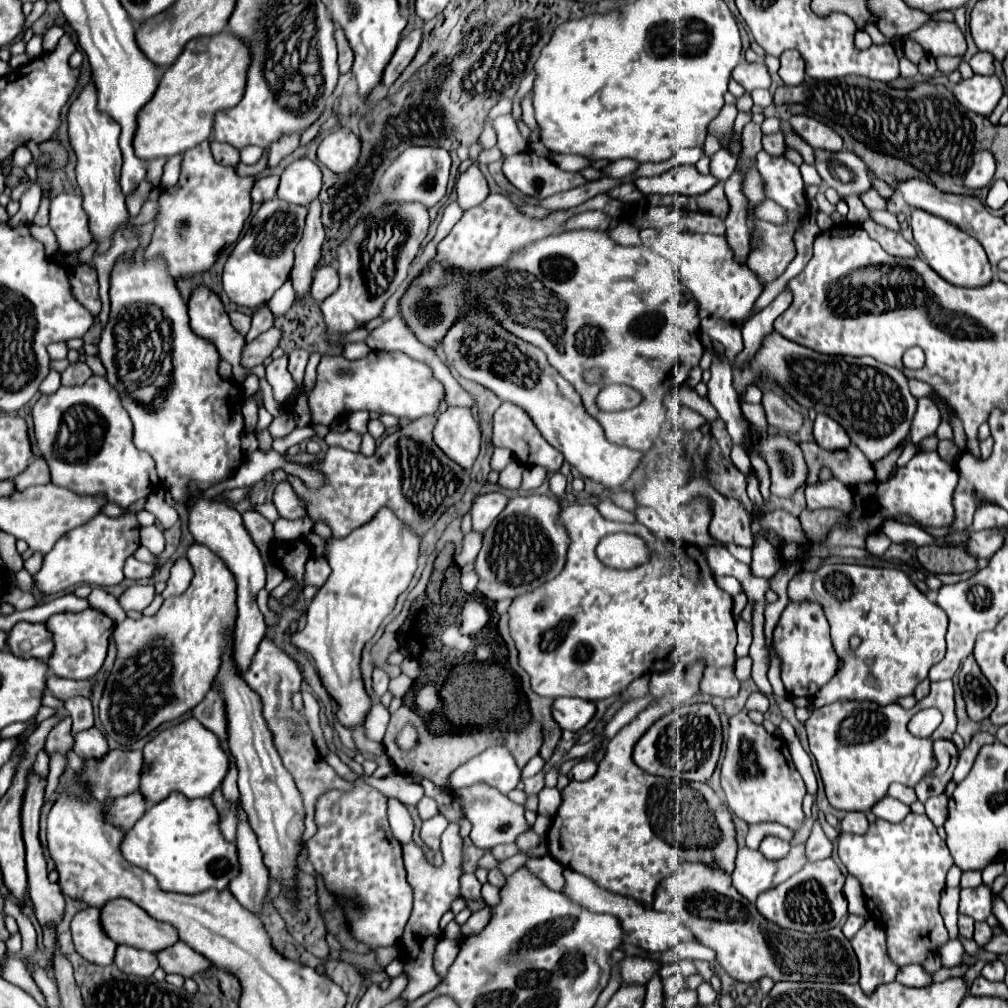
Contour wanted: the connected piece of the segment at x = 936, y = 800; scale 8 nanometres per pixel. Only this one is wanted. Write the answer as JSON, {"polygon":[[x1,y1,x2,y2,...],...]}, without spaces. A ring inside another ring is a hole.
{"polygon":[[941,794,941,796,933,796,925,802,925,814,929,816,929,820,941,828,947,820,947,796]]}

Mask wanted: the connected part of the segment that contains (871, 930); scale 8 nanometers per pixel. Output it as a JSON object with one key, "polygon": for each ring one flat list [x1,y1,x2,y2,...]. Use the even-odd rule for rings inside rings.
{"polygon":[[869,918,867,924,851,938,851,946,859,960,859,986,865,994,871,994,877,986,895,980,899,968,889,960,885,930,873,918]]}

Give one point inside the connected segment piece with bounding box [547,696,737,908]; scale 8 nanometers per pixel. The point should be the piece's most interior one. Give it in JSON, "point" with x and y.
{"point":[621,827]}

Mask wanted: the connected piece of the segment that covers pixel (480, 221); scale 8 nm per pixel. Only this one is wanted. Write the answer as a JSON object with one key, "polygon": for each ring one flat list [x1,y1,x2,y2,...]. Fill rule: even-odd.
{"polygon":[[489,194,479,206,473,206,473,208,465,210,463,218,439,242,437,262,441,262,443,266,449,266,449,268,459,268,463,272,473,272,473,270,481,272,481,270,489,270,489,268,495,268,495,266,503,266,511,252,515,252,517,248,521,248,525,244,531,244,539,238,545,238,549,234,559,232,559,228,565,224,567,218,571,218,573,214,585,212,585,210,605,210,611,218,617,218,623,212,623,204,615,198,611,198,609,194,599,194,599,196,587,200,585,204,577,206,573,210,555,212,545,220,531,220,531,218,519,214,515,204,507,196]]}

